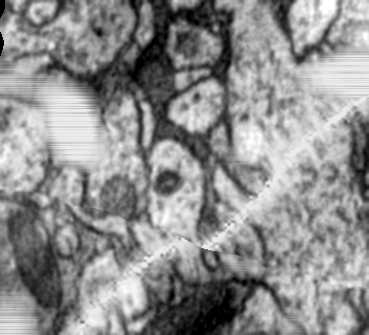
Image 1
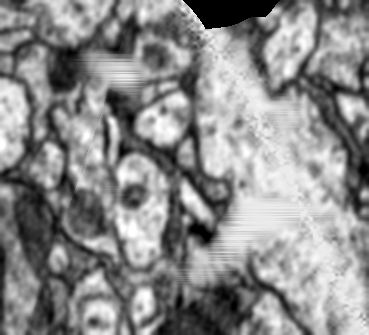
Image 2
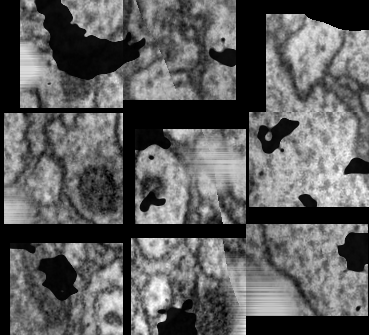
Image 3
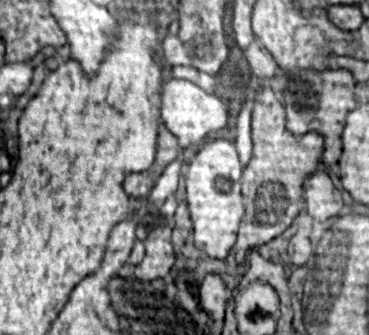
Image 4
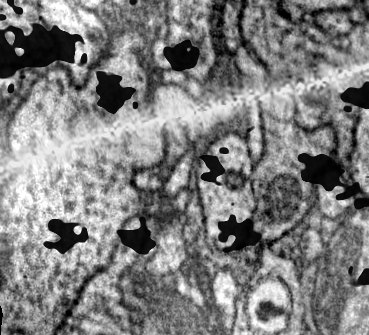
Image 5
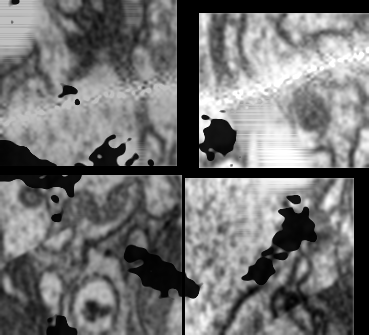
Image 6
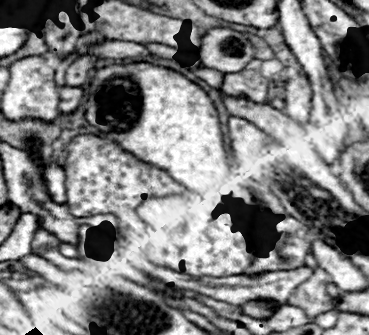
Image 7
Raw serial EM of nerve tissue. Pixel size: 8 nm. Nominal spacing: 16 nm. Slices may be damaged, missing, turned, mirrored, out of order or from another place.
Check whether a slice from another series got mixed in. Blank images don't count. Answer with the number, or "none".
7

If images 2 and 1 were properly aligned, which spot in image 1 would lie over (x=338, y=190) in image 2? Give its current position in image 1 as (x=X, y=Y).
(x=344, y=171)

